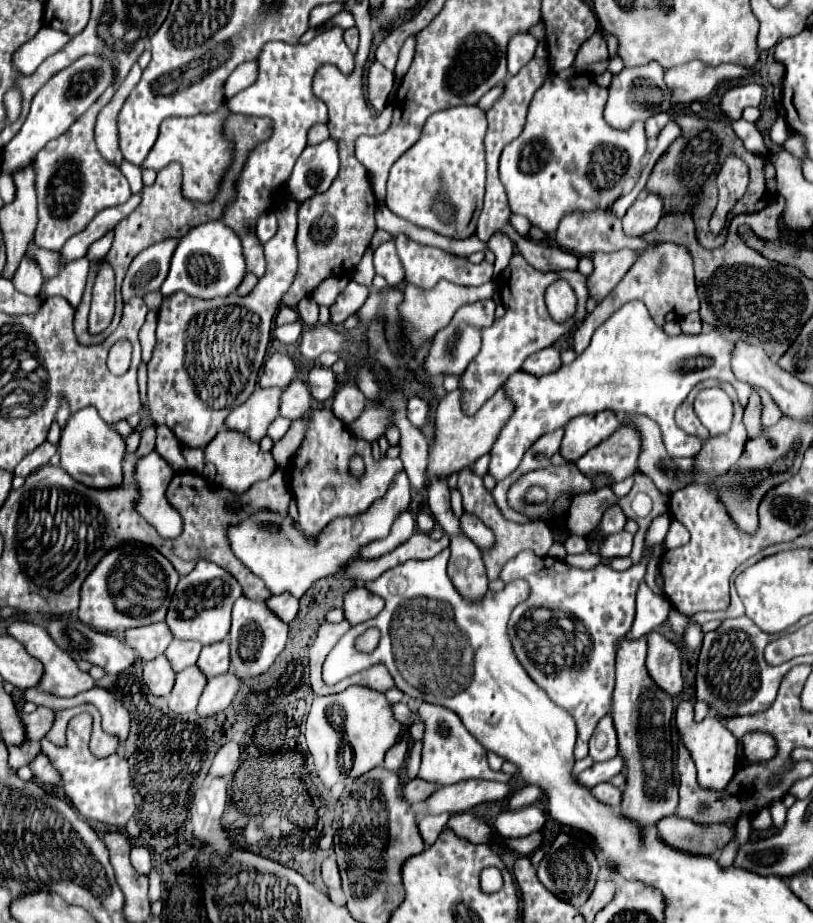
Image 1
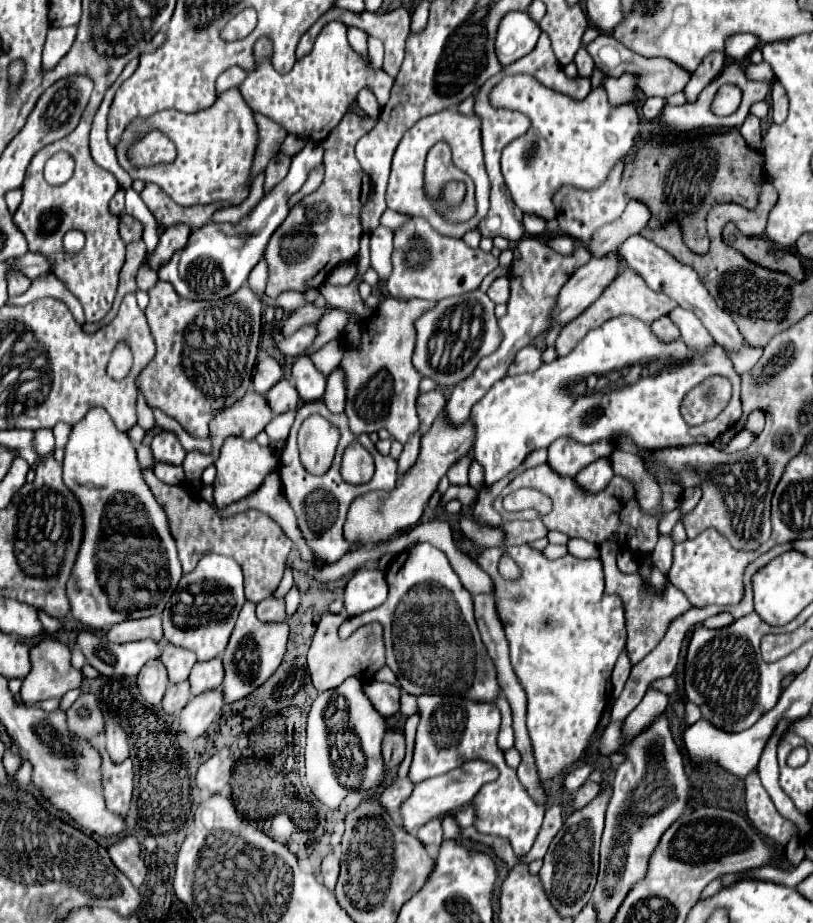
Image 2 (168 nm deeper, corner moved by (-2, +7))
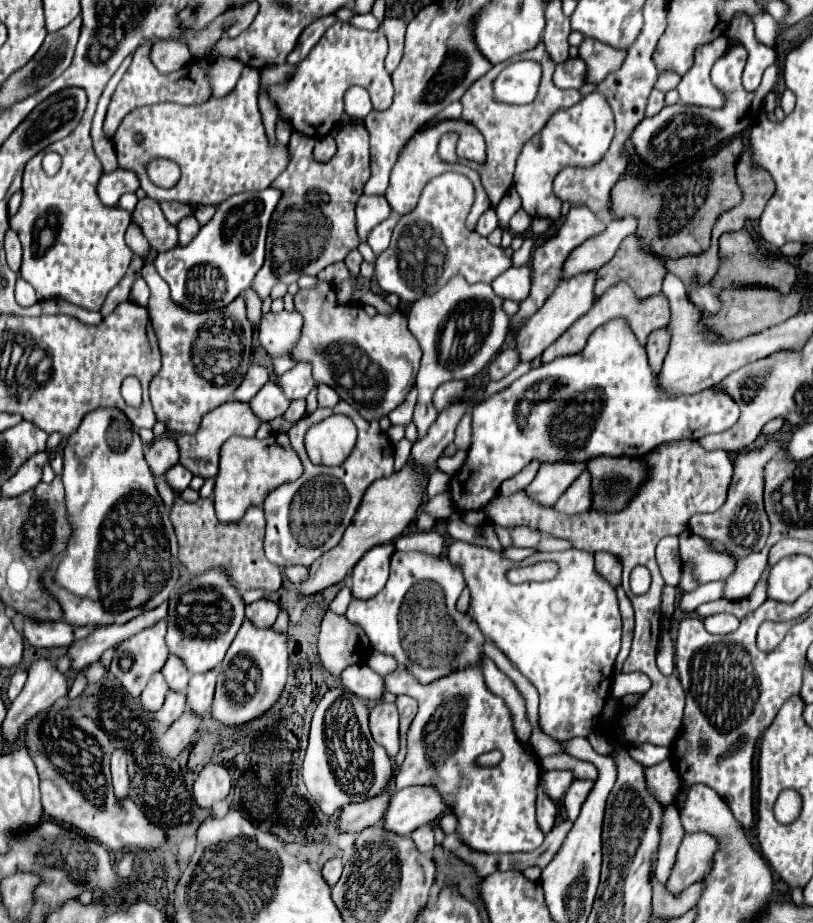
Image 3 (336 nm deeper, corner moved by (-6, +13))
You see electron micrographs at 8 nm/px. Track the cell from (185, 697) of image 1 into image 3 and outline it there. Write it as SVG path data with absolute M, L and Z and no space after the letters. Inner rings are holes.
M169 692L167 698L165 698L165 704L161 706L159 712L155 712L155 720L163 726L169 726L173 724L183 712L187 710L187 700L185 700L185 694L181 692Z

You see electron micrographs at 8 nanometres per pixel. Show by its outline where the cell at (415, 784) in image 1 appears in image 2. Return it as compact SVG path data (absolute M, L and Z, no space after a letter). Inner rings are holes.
M397 778L393 784L389 784L383 790L379 800L389 812L395 812L401 808L401 802L405 802L405 798L409 798L409 794L413 792L413 786L415 784L409 782L409 778Z

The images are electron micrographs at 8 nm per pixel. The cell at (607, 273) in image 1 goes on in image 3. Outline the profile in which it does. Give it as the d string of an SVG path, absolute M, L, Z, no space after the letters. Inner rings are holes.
M585 272L571 280L565 280L565 284L559 284L555 292L545 300L545 304L517 328L515 342L517 352L521 354L521 362L533 362L535 358L539 358L547 346L551 346L575 320L579 320L593 306L595 300L593 286L595 286L595 272Z

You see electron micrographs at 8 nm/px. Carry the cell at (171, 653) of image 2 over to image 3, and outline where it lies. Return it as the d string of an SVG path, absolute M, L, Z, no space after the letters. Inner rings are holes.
M169 656L169 660L165 662L165 666L163 666L161 672L165 676L165 682L167 682L169 690L173 690L173 692L185 692L191 674L187 672L187 668L181 664L181 660L177 656Z

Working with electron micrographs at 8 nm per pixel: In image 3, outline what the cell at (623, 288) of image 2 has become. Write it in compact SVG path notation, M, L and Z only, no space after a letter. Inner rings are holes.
M619 282L615 284L613 288L609 288L601 298L597 298L597 302L593 304L593 308L581 316L581 320L577 320L577 324L573 324L573 328L569 328L569 332L565 332L565 336L561 336L561 340L555 340L547 350L545 354L541 354L541 364L545 362L551 362L559 356L571 356L571 354L577 354L585 348L587 344L587 338L591 336L591 332L601 326L601 324L607 324L609 320L615 320L615 318L623 318L629 328L633 330L633 334L637 336L637 340L641 340L641 344L645 346L647 344L647 338L653 330L659 330L659 328L665 328L669 324L669 302L665 300L663 294L657 294L657 296L651 296L651 298L645 298L645 300L639 300L635 298L633 290L629 288L629 284L625 282Z

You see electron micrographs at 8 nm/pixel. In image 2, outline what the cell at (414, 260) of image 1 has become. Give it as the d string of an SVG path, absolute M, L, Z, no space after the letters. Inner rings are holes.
M413 220L395 232L393 274L387 280L387 290L393 298L425 298L441 300L477 290L481 280L497 268L497 258L481 248L469 248L463 240L447 238L433 230L425 220Z

